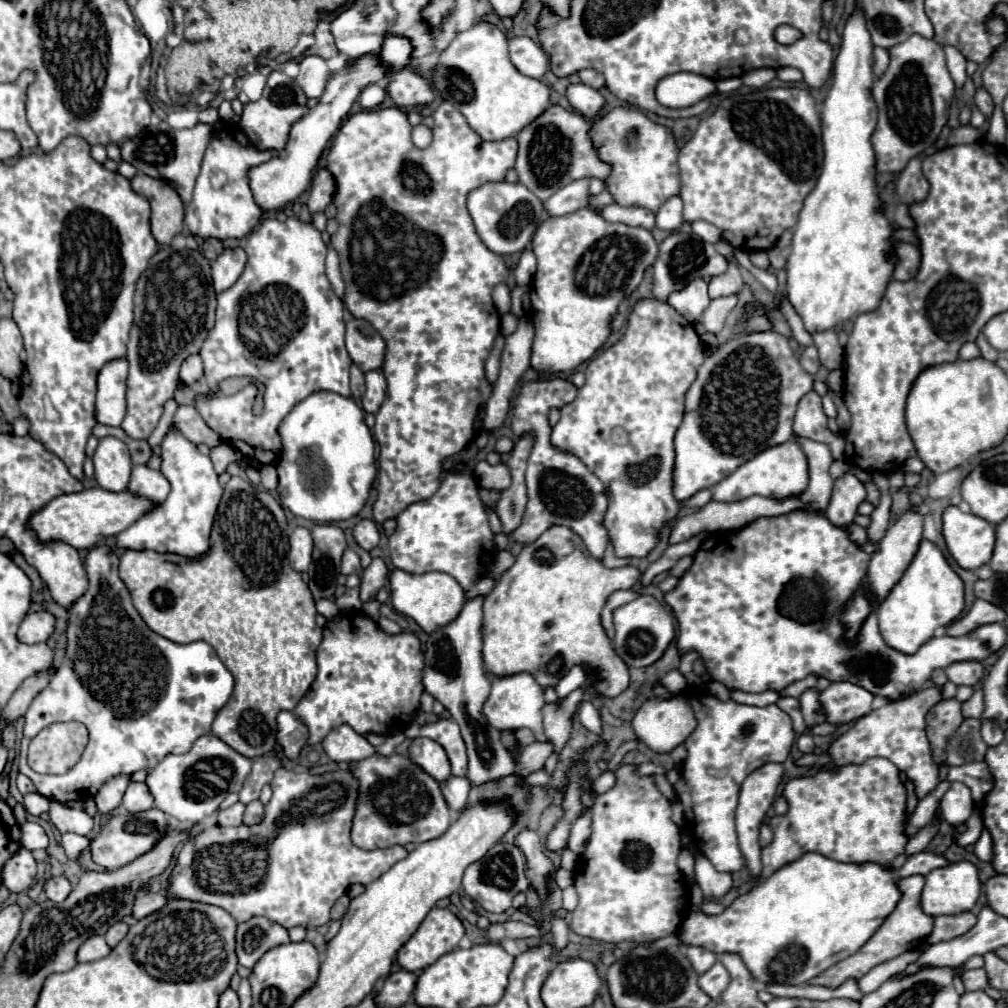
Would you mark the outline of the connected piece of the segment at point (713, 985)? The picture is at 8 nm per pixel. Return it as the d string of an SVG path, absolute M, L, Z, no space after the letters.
M716 962L706 974L702 974L702 976L698 978L700 988L702 988L710 998L718 998L718 996L724 992L724 988L728 986L728 982L730 982L730 974L728 974L728 970L726 970L726 966L724 966L722 962Z

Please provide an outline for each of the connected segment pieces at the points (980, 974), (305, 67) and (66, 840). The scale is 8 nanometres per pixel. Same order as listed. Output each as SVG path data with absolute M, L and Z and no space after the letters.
M978 968L978 970L964 970L962 982L964 982L966 990L986 990L986 988L990 986L988 974L986 974L984 968Z
M304 56L304 60L300 62L300 74L296 82L308 98L320 98L326 80L334 68L334 65L328 65L328 61L322 60L320 56Z
M72 832L62 834L62 840L60 840L60 842L62 842L68 858L72 858L72 860L78 858L80 852L90 844L90 840L88 840L86 836L78 836L78 834L72 834Z

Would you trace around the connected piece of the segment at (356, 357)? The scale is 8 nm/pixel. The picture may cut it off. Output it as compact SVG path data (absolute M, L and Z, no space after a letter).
M352 318L346 322L346 350L362 372L380 370L386 356L386 342L370 322Z

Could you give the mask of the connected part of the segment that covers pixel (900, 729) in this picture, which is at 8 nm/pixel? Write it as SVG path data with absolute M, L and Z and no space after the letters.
M930 686L914 692L904 700L888 702L886 706L872 710L864 718L856 720L856 724L830 746L828 752L834 764L836 766L862 764L866 758L884 756L892 760L910 780L914 780L918 798L924 798L938 786L938 766L932 760L932 750L926 736L926 714L940 700L942 700L940 688Z

